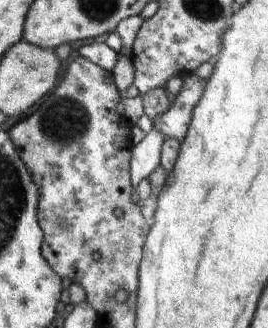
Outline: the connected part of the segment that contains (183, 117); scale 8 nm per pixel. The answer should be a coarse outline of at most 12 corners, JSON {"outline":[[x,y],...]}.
{"outline":[[195,73],[183,77],[180,92],[163,115],[151,119],[165,138],[181,142],[204,91]]}

